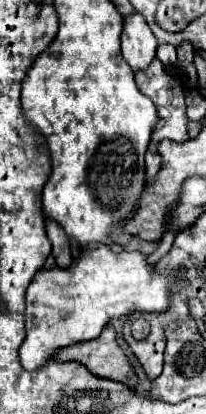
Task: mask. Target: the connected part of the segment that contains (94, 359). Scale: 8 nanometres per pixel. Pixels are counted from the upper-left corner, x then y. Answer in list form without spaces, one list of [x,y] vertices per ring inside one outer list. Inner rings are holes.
[[[106,325],[98,339],[82,341],[78,345],[62,347],[56,353],[58,361],[78,361],[88,367],[88,371],[100,379],[112,379],[124,383],[126,387],[136,387],[136,373],[128,363],[126,355],[116,343],[116,331],[112,325]]]

